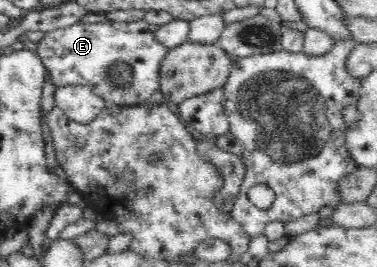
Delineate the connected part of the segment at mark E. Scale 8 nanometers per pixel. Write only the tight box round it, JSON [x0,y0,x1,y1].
[36,19,168,106]

